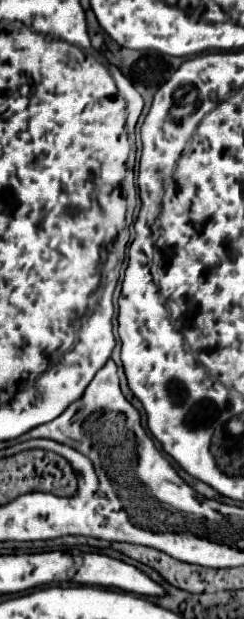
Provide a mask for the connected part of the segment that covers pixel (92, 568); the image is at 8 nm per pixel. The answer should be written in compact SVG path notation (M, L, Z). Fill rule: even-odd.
M87 553L87 565L83 563L81 569L75 571L73 581L81 585L95 585L95 587L113 587L129 593L139 595L163 595L163 587L151 581L143 571L137 567L113 559L109 555Z

